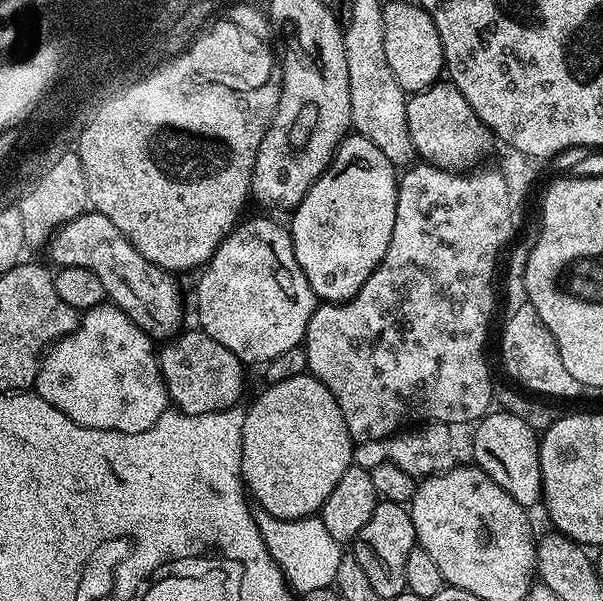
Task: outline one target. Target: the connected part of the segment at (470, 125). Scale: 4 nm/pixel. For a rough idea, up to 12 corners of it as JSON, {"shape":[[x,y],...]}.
{"shape":[[449,80],[407,99],[416,155],[462,171],[493,135]]}

